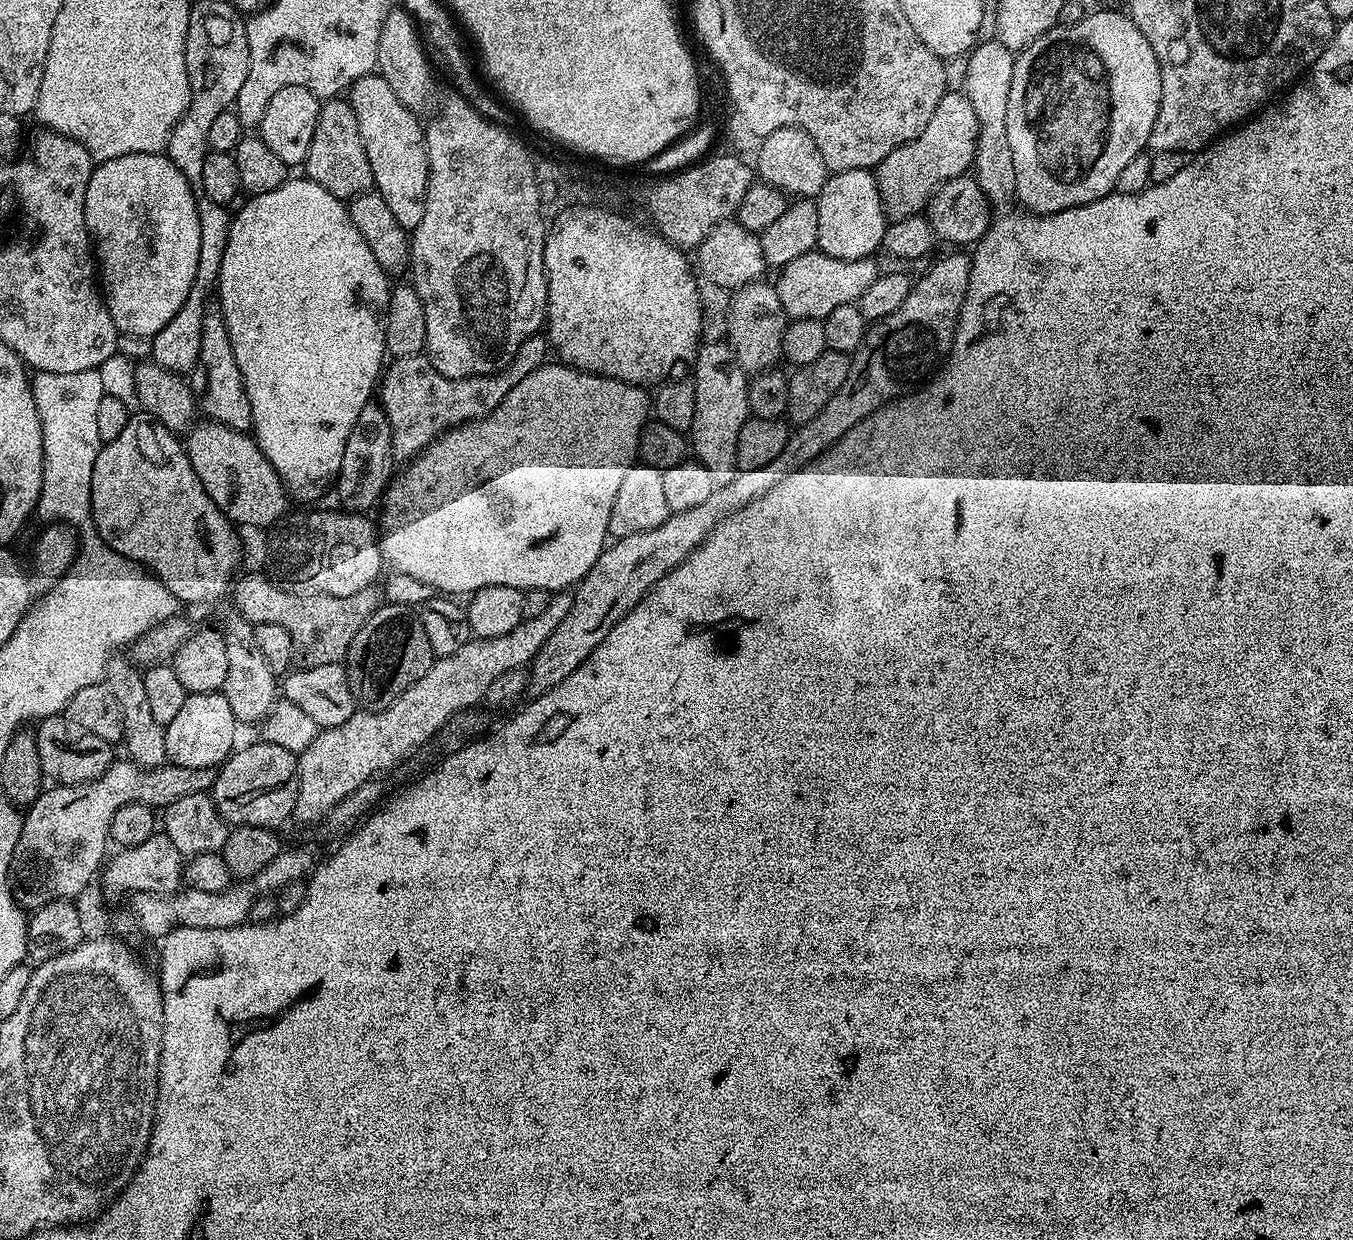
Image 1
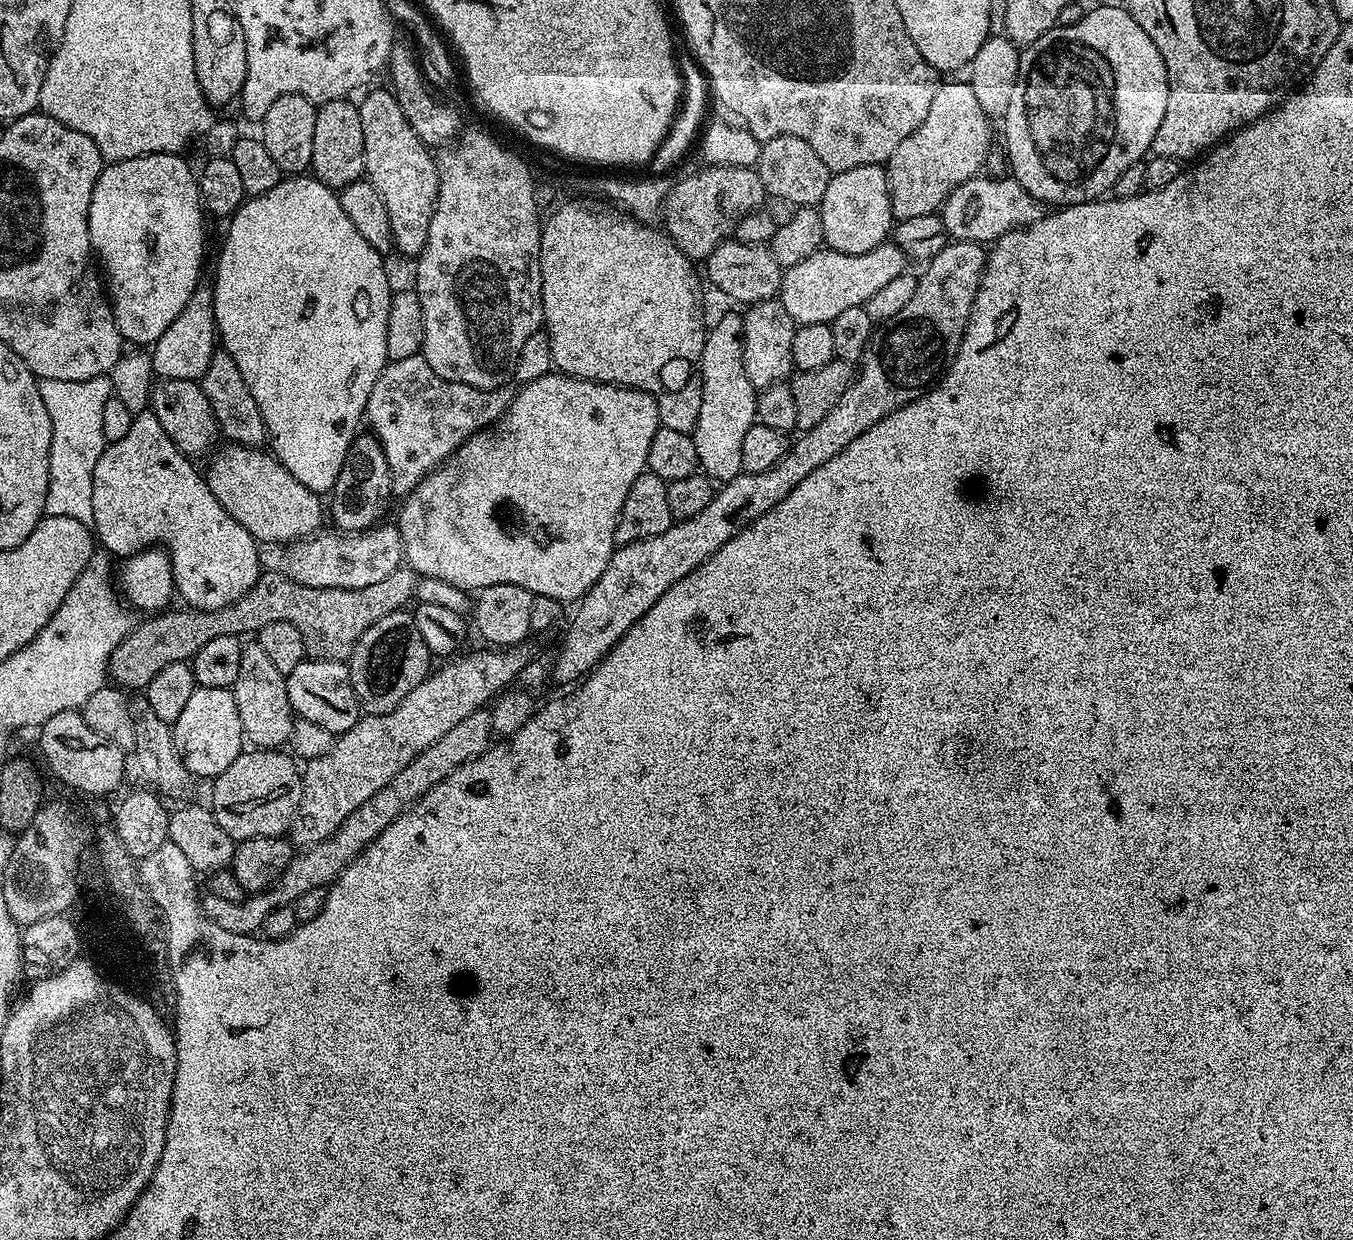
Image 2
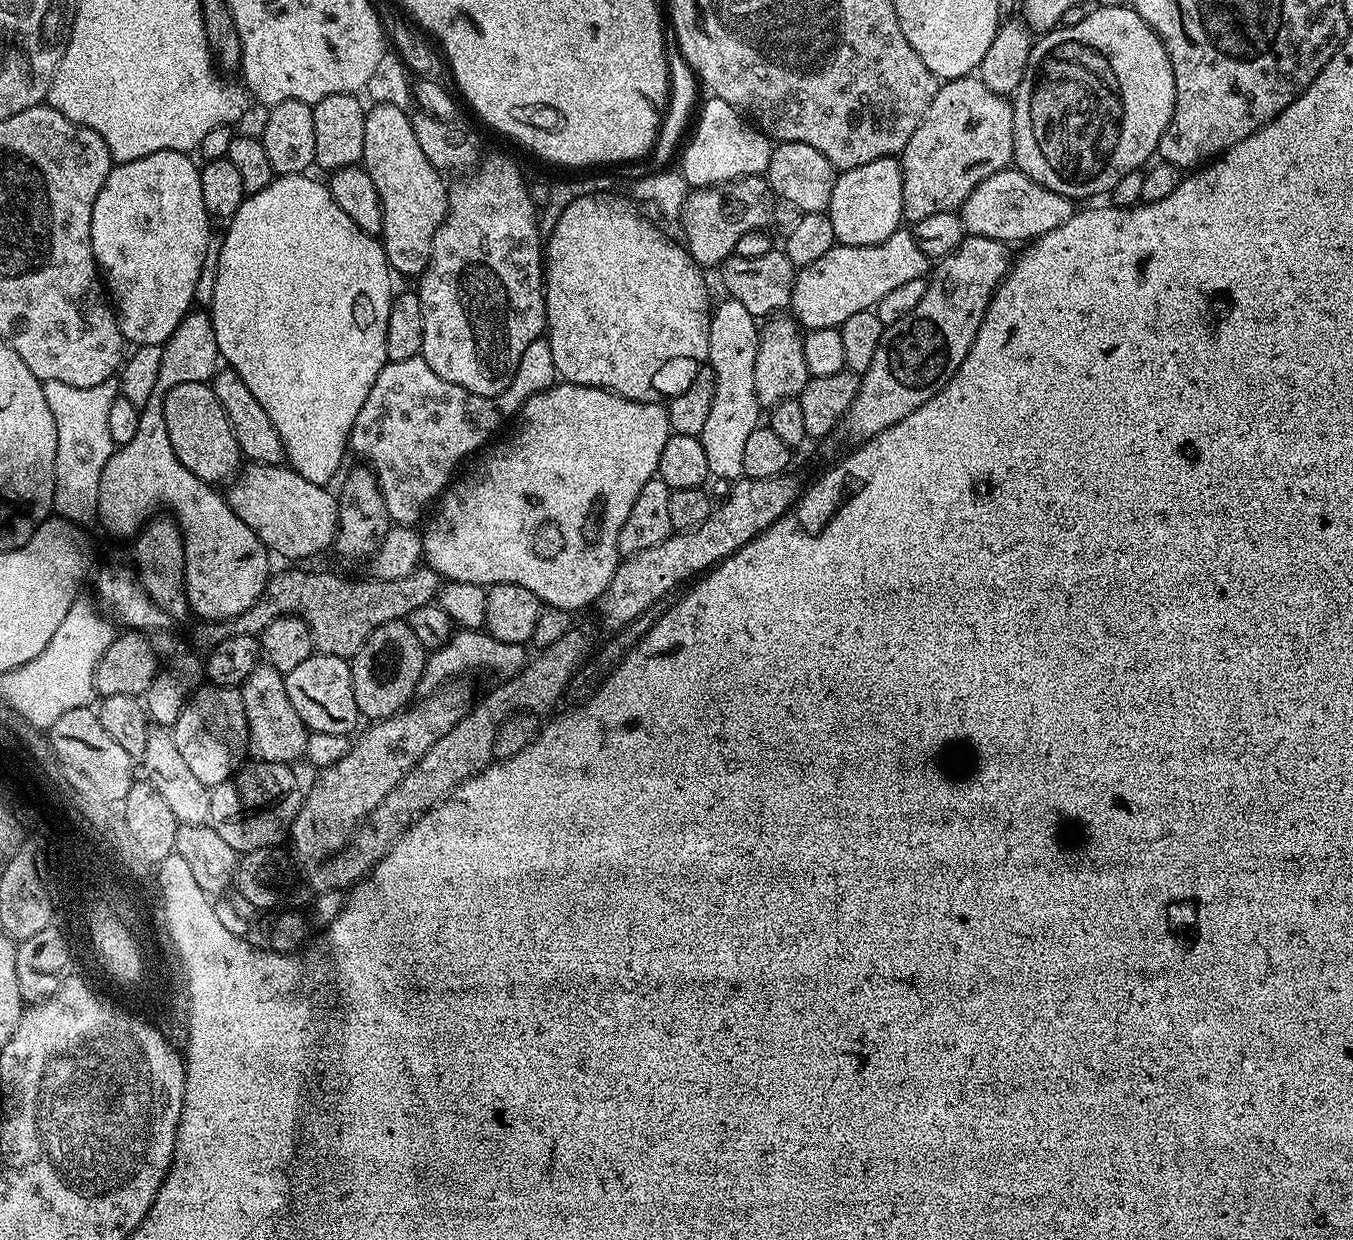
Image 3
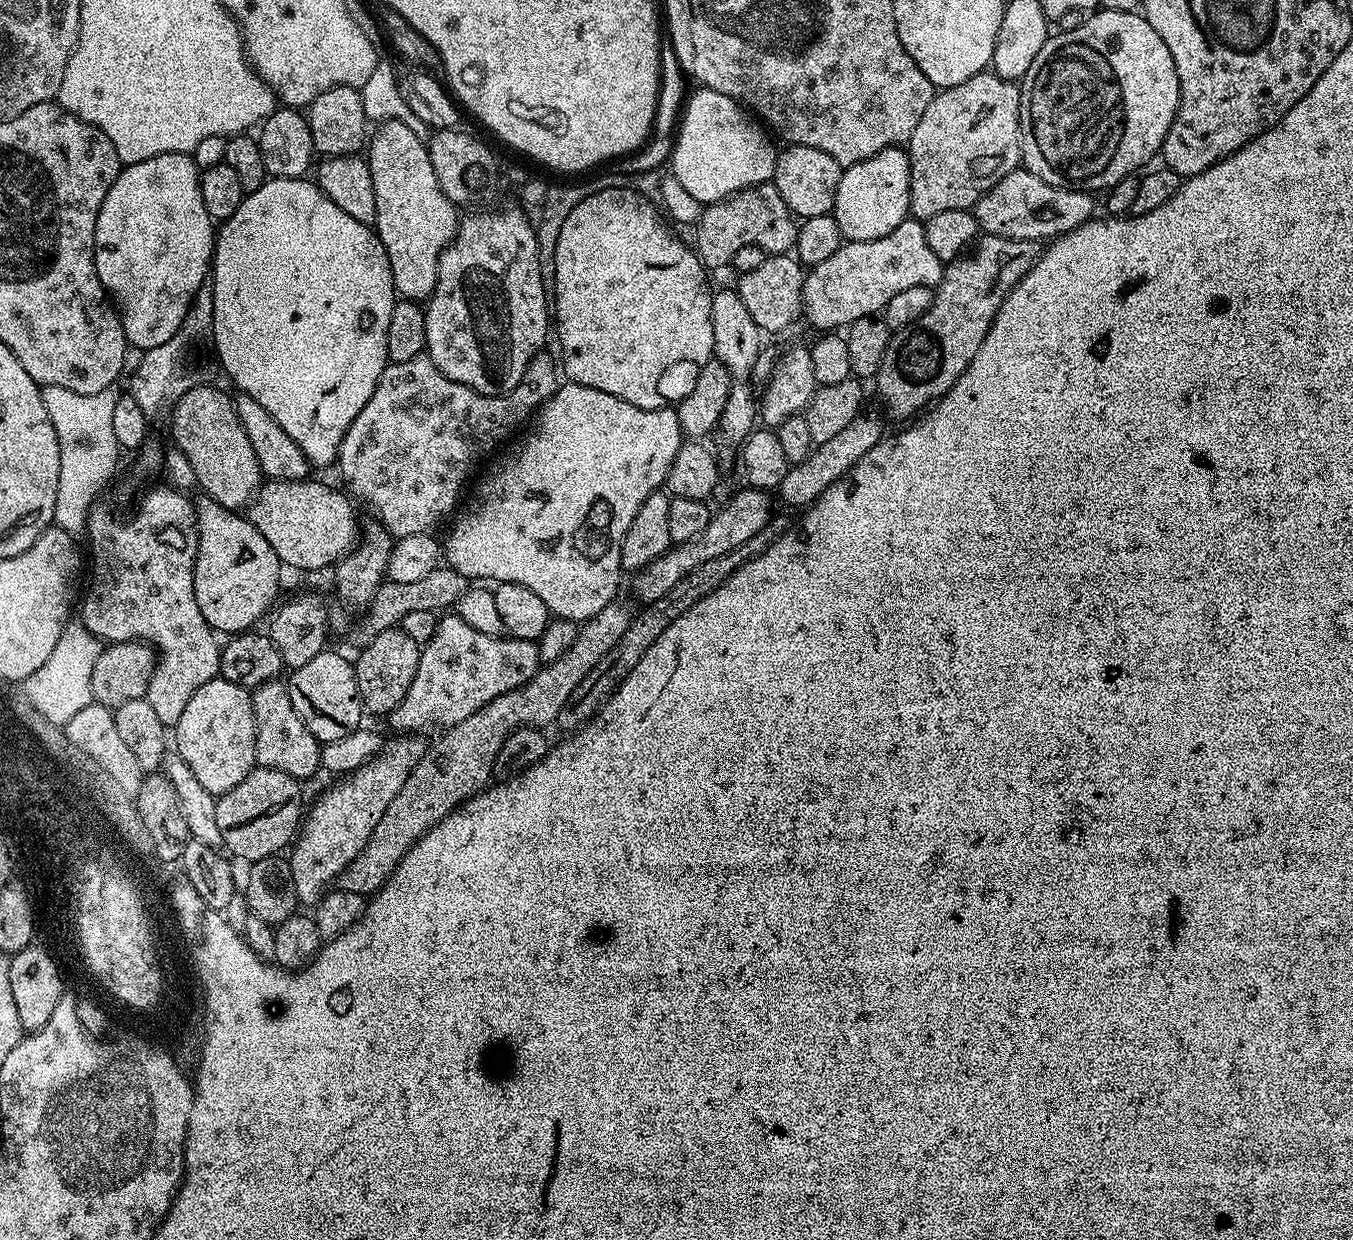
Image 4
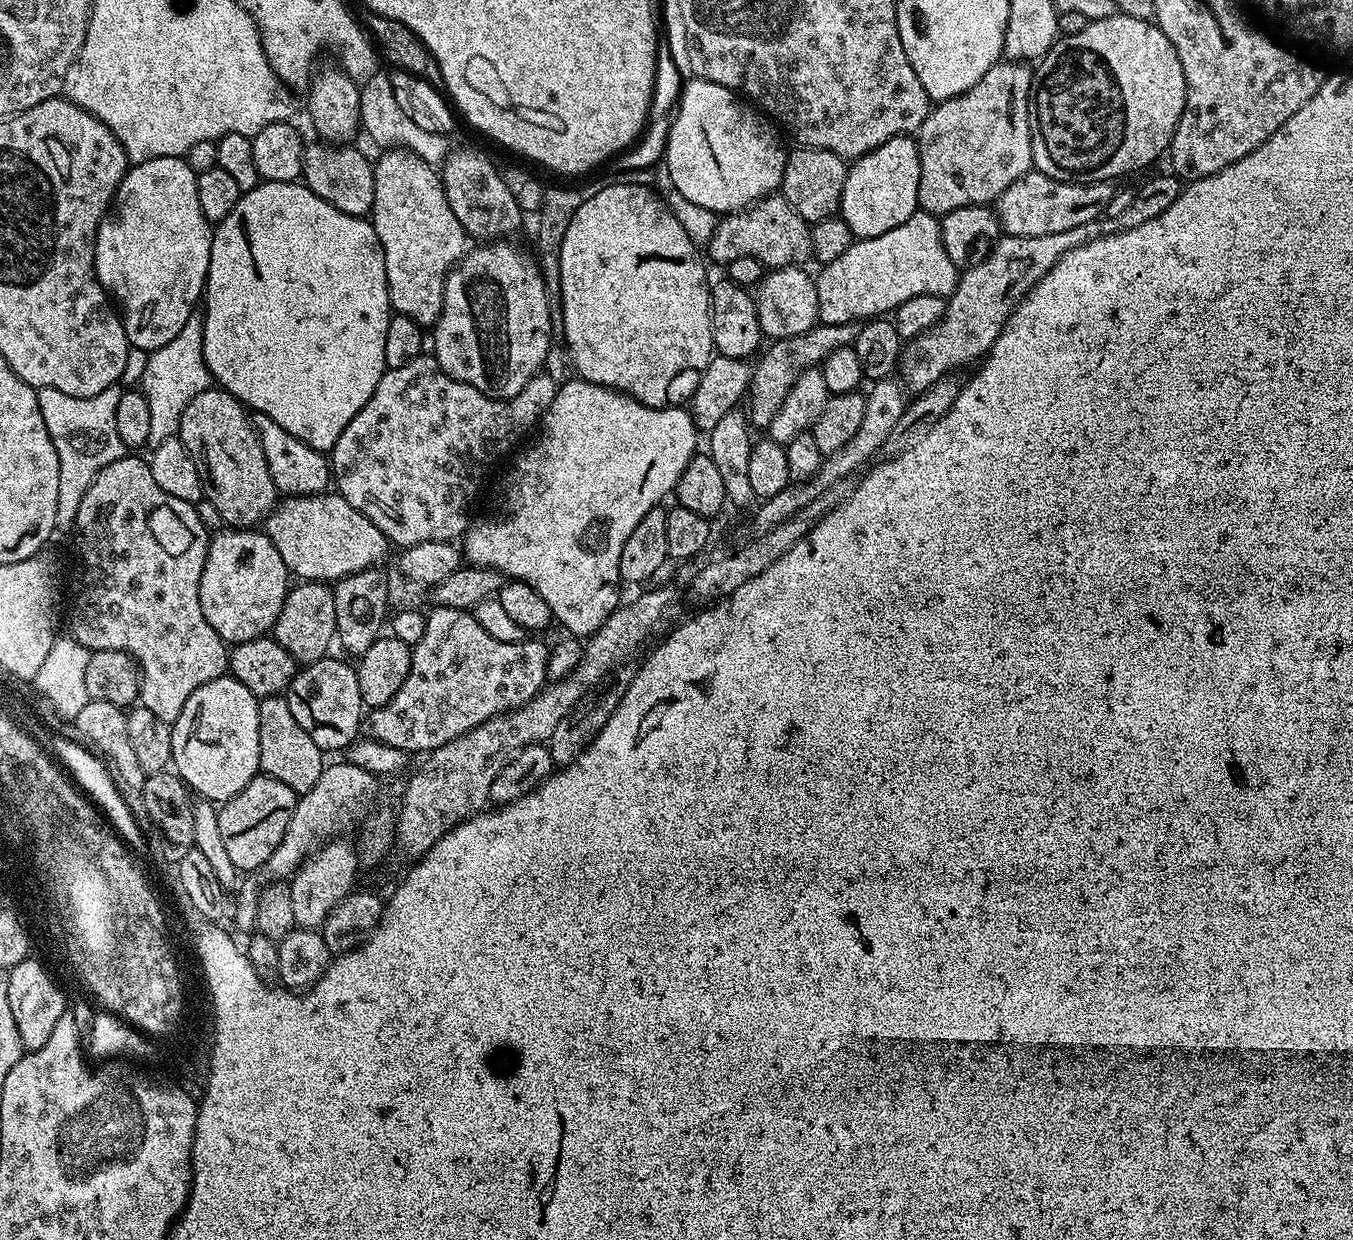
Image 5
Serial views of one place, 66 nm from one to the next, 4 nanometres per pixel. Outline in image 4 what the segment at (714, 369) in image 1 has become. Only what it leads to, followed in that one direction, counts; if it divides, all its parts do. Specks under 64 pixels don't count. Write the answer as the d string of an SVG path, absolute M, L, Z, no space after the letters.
M731 287L717 291L712 298L712 325L714 326L714 356L715 359L726 366L728 373L732 375L732 389L730 398L726 398L726 406L722 410L722 416L718 425L719 435L724 435L733 446L743 444L758 424L758 400L752 397L752 379L755 359L762 349L762 330L750 318L750 310L746 310L742 298Z

